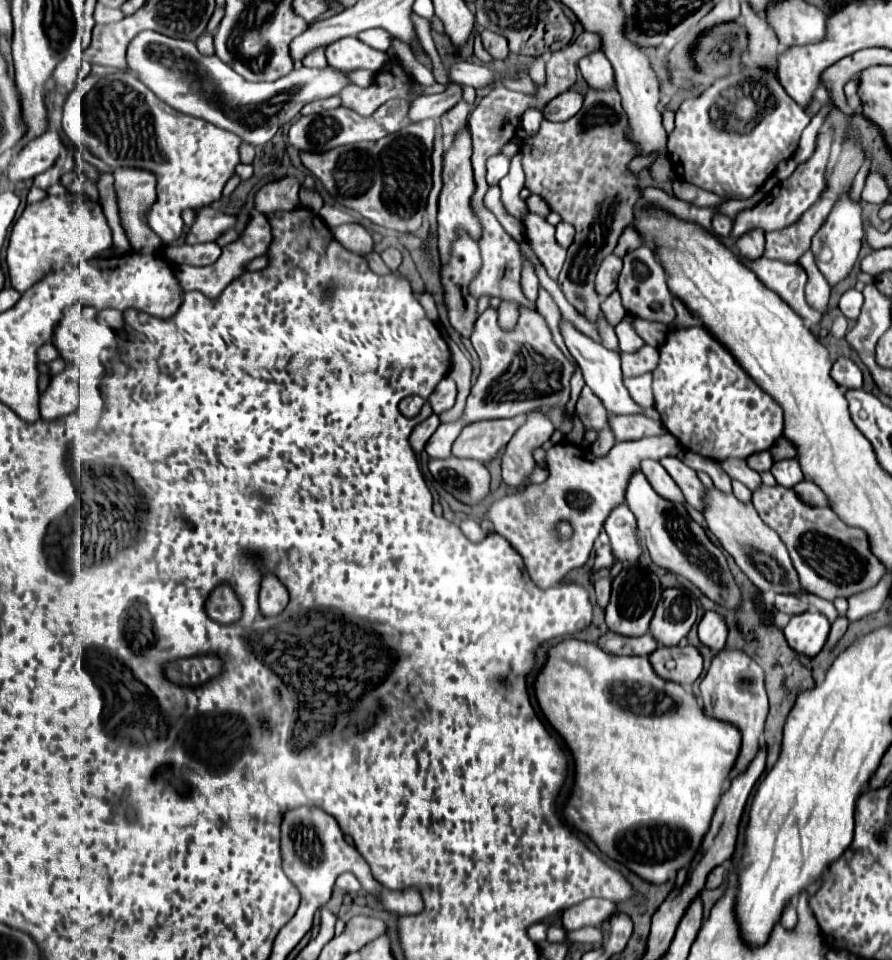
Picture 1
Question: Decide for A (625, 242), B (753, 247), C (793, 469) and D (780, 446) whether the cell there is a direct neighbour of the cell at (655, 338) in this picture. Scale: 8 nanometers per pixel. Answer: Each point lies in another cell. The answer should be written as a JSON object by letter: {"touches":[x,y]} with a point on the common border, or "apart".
{"A":"apart","B":"apart","C":"apart","D":"apart"}

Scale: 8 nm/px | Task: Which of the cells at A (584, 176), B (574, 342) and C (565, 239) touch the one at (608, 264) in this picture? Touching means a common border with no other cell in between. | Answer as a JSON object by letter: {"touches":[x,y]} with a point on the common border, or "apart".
{"A":{"touches":[595,277]},"B":"apart","C":"apart"}

